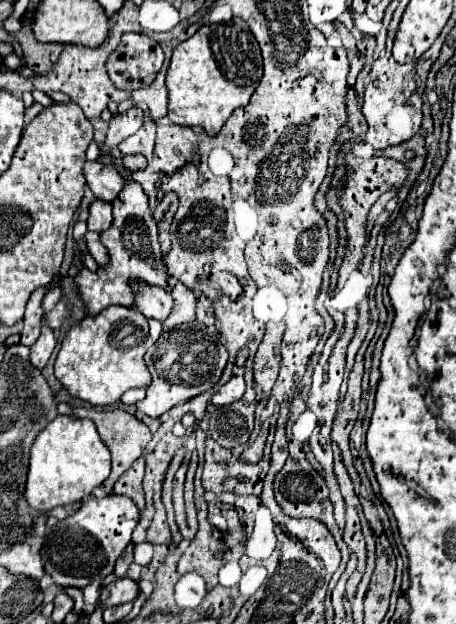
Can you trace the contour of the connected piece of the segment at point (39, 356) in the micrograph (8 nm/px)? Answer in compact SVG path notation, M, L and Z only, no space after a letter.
M44 324L40 338L36 340L34 346L30 346L30 362L32 362L32 366L38 368L38 370L42 370L42 368L46 366L52 350L54 350L54 346L56 346L54 332L52 332L52 328L48 328L48 326Z

